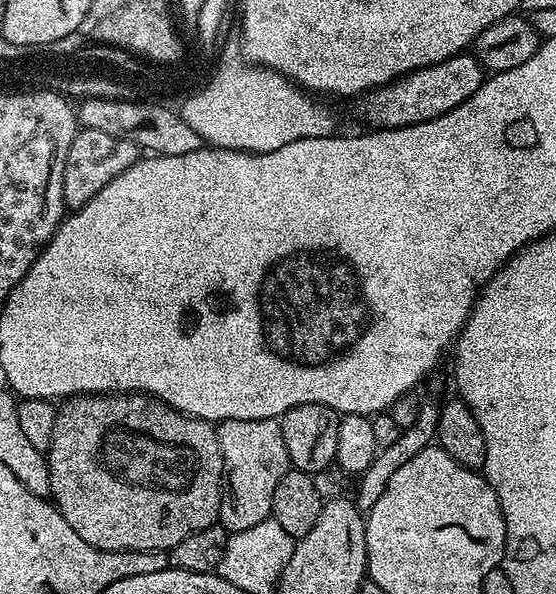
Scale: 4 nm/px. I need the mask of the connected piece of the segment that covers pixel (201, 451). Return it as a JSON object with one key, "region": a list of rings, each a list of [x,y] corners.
{"region":[[[117,392],[79,394],[65,399],[57,407],[57,411],[58,415],[52,428],[50,449],[45,451],[46,463],[50,469],[50,493],[54,505],[62,513],[64,520],[68,520],[68,524],[72,524],[72,532],[76,532],[76,536],[80,536],[80,540],[92,544],[92,548],[100,548],[108,552],[148,552],[149,550],[168,552],[173,546],[180,544],[180,540],[184,540],[184,536],[192,536],[192,532],[200,532],[218,522],[224,471],[215,423],[181,414],[168,403],[159,402],[158,399],[152,398],[148,394],[120,394]]]}

